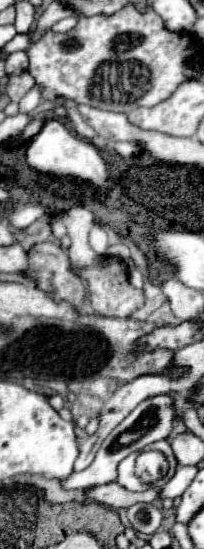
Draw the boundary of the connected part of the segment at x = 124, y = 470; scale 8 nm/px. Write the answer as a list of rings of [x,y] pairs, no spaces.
[[[130,453],[126,459],[122,459],[120,461],[120,465],[118,465],[118,483],[122,485],[122,487],[126,487],[126,489],[130,489],[130,491],[144,491],[148,488],[148,485],[143,484],[138,477],[136,477],[136,473],[134,473],[134,465],[136,465],[136,458],[138,457],[138,453]]]

